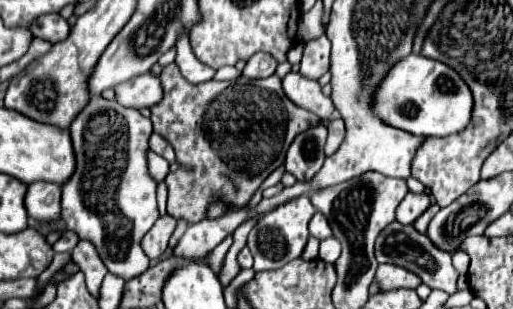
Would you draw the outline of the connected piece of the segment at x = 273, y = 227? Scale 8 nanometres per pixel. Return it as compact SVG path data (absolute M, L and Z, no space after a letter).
M299 196L295 200L289 200L285 202L283 206L277 206L275 210L263 214L257 224L253 226L253 230L249 232L249 250L255 258L255 272L261 272L261 270L277 270L281 266L285 266L287 262L295 260L301 256L305 244L307 244L307 238L309 238L309 230L307 230L307 224L309 220L313 218L317 210L313 208L309 196Z

